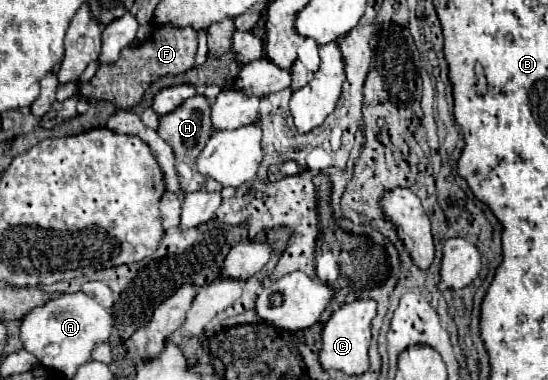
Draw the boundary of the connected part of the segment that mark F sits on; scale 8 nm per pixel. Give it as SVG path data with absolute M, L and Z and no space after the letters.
M162 27L160 31L152 33L152 39L146 39L140 47L124 47L120 59L112 65L100 65L96 75L82 85L82 95L90 99L106 99L112 101L116 107L130 109L138 105L144 91L156 79L164 75L180 75L194 67L194 55L198 49L198 33L190 27L176 29L176 27Z

